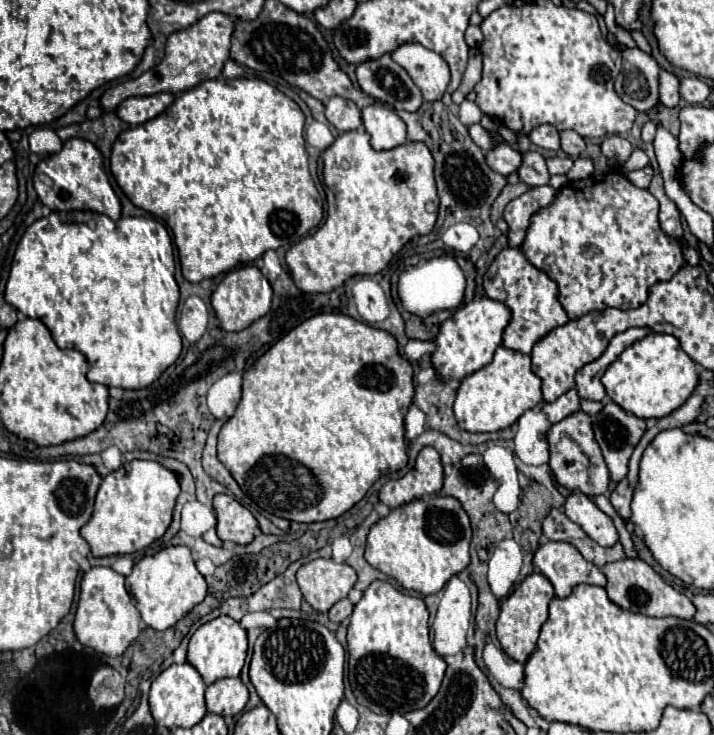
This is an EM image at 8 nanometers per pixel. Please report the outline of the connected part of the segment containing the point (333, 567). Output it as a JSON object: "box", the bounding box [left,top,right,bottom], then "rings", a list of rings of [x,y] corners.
{"box":[297,559,357,613],"rings":[[[315,559],[307,565],[303,565],[297,571],[297,583],[301,587],[301,593],[305,597],[305,601],[321,613],[327,613],[339,599],[345,599],[349,595],[349,591],[353,589],[353,585],[357,583],[357,573],[353,567],[349,567],[347,563],[335,563],[333,559]]]}

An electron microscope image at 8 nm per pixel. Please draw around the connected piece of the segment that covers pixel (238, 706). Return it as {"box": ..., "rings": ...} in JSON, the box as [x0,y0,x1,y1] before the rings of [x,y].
{"box":[207,677,249,715],"rings":[[[239,677],[219,679],[207,687],[207,711],[217,715],[239,715],[249,701],[249,691]]]}

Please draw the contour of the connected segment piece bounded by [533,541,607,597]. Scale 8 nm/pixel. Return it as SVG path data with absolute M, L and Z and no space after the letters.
M549 541L545 545L541 545L533 557L533 565L553 583L555 587L555 593L557 597L569 597L571 595L571 589L581 585L581 583L587 583L587 585L605 585L605 575L601 573L601 569L589 561L583 559L583 555L569 543L565 541Z

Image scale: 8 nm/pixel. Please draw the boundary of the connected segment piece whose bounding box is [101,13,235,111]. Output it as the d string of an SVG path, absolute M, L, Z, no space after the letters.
M209 13L203 19L199 19L189 29L181 29L177 33L171 33L165 47L165 59L161 65L149 69L137 79L123 81L115 87L109 87L103 97L101 105L105 111L115 111L121 101L133 95L157 95L157 93L181 93L187 89L197 87L201 81L217 79L223 71L225 61L229 61L231 51L231 37L235 33L235 17L227 13Z

